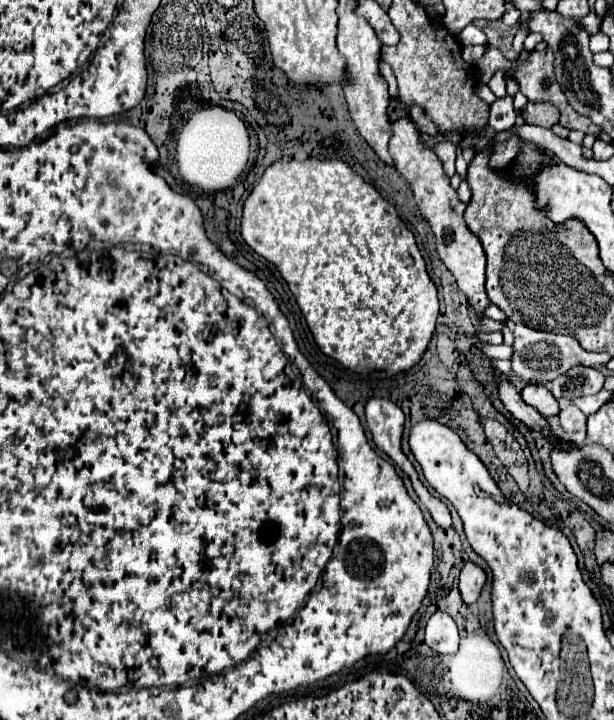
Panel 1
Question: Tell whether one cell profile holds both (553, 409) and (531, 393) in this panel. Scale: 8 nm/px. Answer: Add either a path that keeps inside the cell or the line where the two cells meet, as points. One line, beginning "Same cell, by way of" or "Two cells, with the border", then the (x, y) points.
Same cell, by way of (542, 405)

